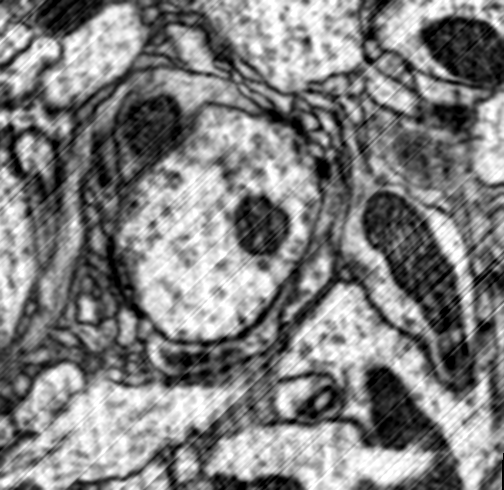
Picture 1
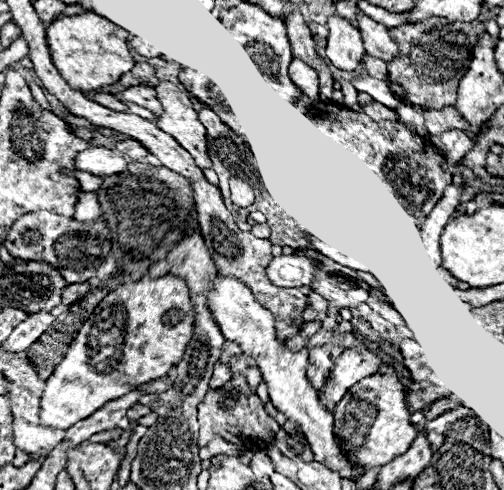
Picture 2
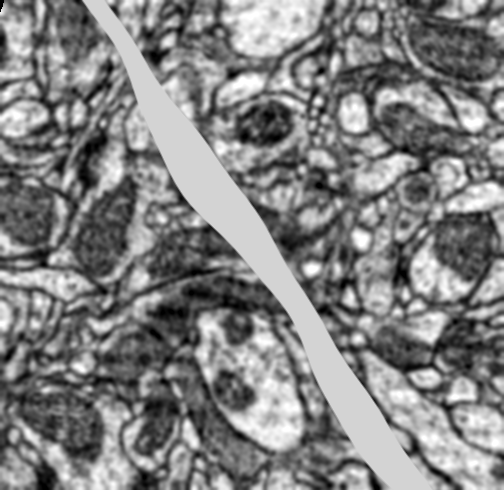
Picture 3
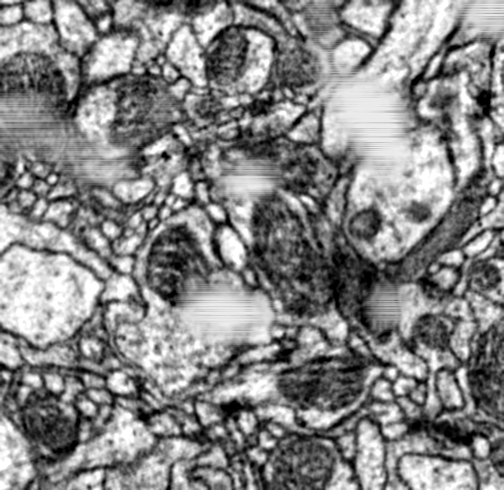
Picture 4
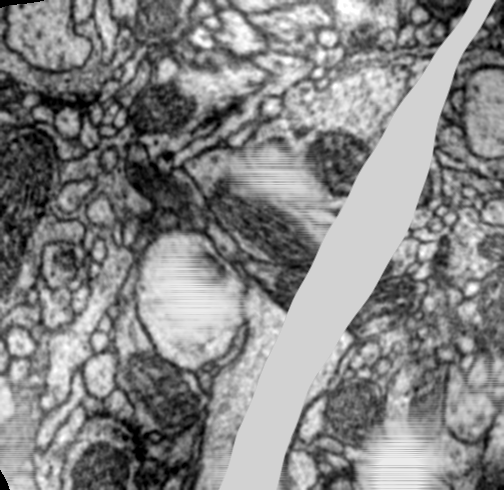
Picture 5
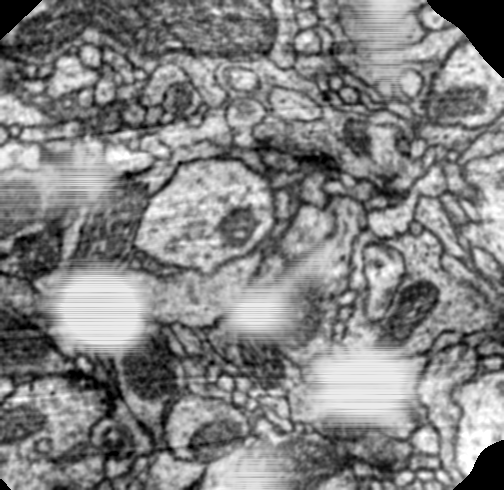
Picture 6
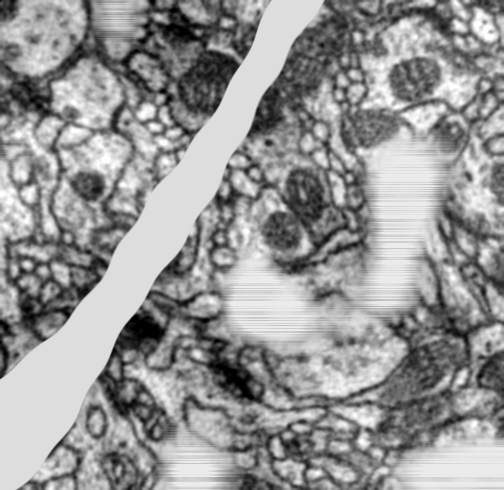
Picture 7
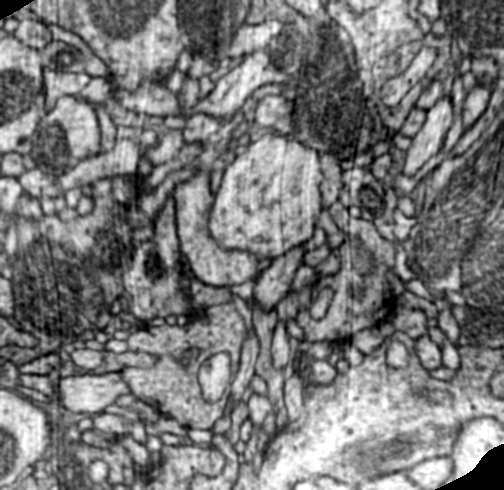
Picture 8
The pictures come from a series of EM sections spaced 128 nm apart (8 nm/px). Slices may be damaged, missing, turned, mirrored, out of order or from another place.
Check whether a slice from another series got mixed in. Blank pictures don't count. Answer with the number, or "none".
1

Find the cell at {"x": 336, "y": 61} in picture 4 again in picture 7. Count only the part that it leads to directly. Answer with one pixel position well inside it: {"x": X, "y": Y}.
{"x": 425, "y": 279}

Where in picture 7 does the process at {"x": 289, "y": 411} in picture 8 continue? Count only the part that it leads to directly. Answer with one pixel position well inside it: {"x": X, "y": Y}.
{"x": 184, "y": 380}

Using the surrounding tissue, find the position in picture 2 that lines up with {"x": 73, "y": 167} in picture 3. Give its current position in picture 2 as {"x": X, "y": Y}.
{"x": 318, "y": 92}

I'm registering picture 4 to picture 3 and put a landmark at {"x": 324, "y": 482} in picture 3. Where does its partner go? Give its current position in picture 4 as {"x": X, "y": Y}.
{"x": 480, "y": 77}

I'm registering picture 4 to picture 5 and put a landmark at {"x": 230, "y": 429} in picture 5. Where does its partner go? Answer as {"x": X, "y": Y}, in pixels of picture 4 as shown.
{"x": 395, "y": 61}

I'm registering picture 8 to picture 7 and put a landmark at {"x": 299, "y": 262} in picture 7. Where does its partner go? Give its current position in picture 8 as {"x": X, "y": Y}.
{"x": 187, "y": 255}

